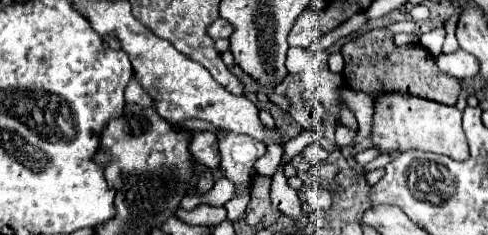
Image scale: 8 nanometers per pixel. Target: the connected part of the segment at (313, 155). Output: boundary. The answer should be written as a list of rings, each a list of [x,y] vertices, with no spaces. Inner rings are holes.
[[[311,144],[301,151],[300,156],[311,165],[316,165],[325,162],[330,154],[329,151],[325,150],[320,145]]]

